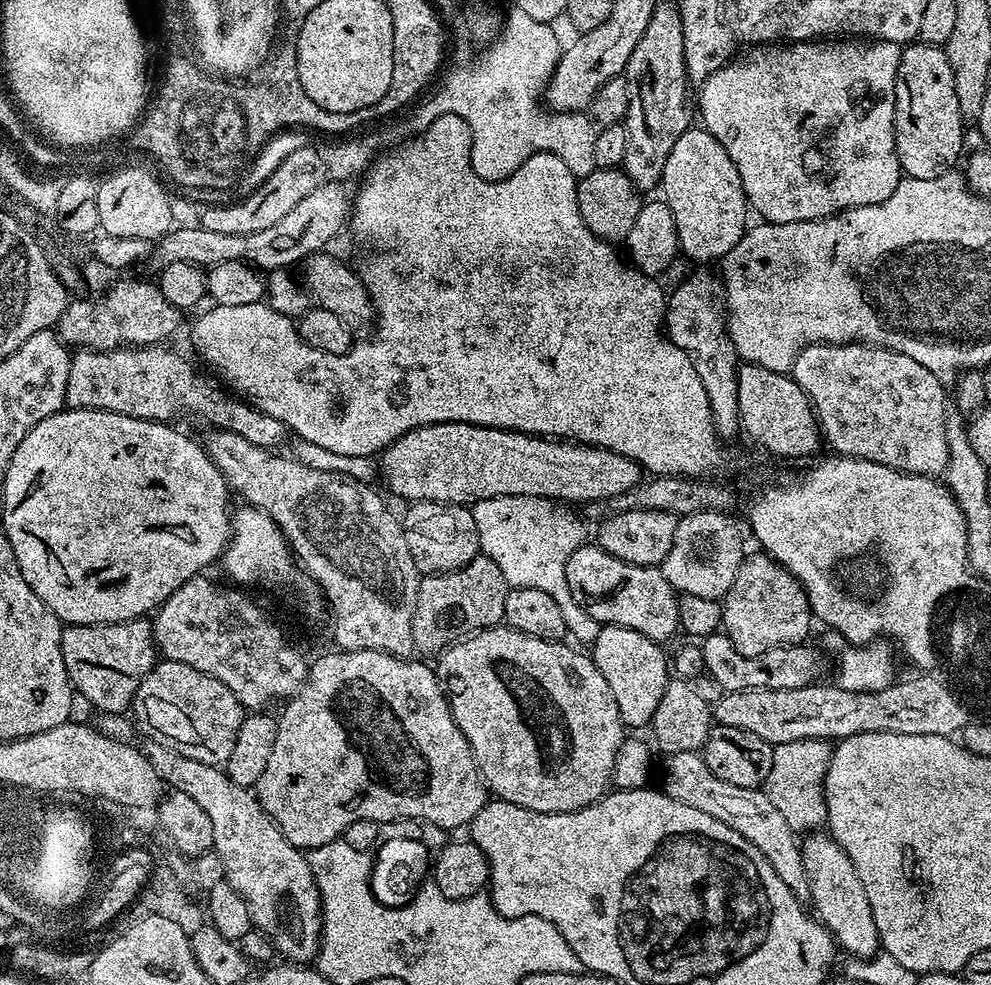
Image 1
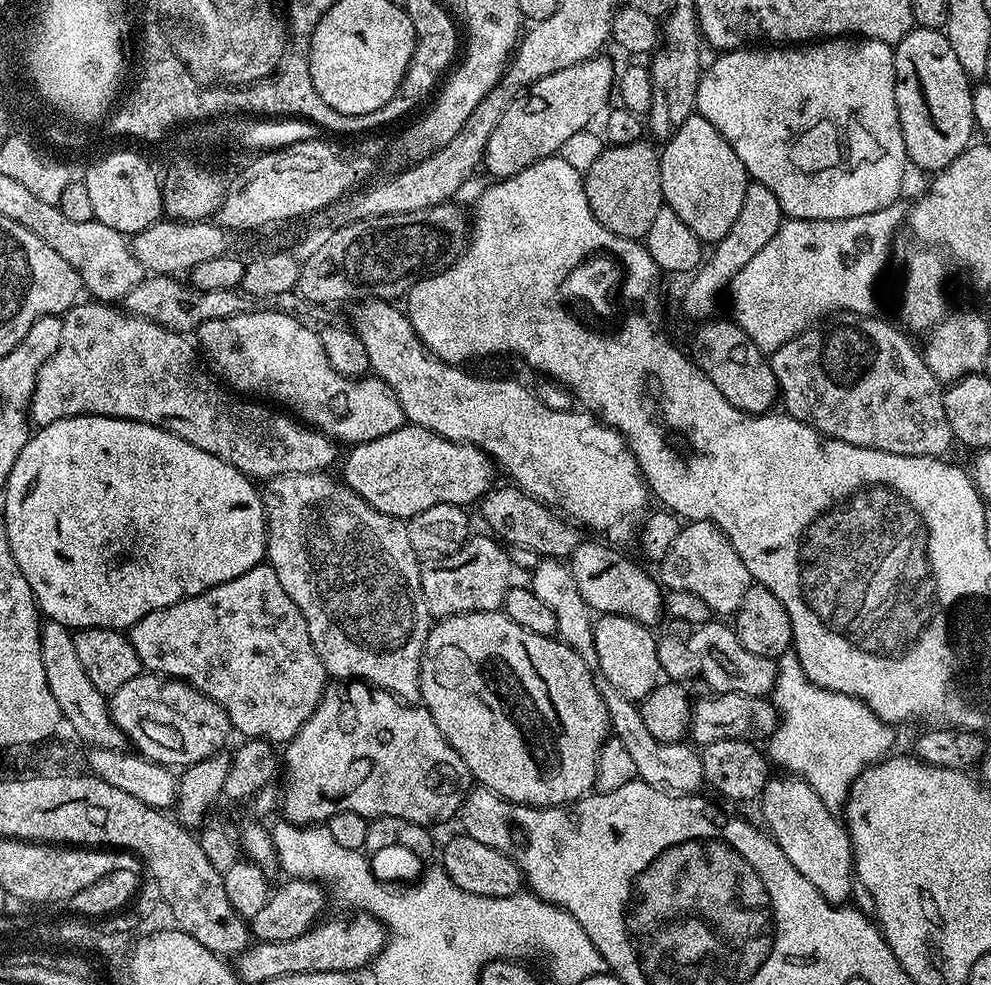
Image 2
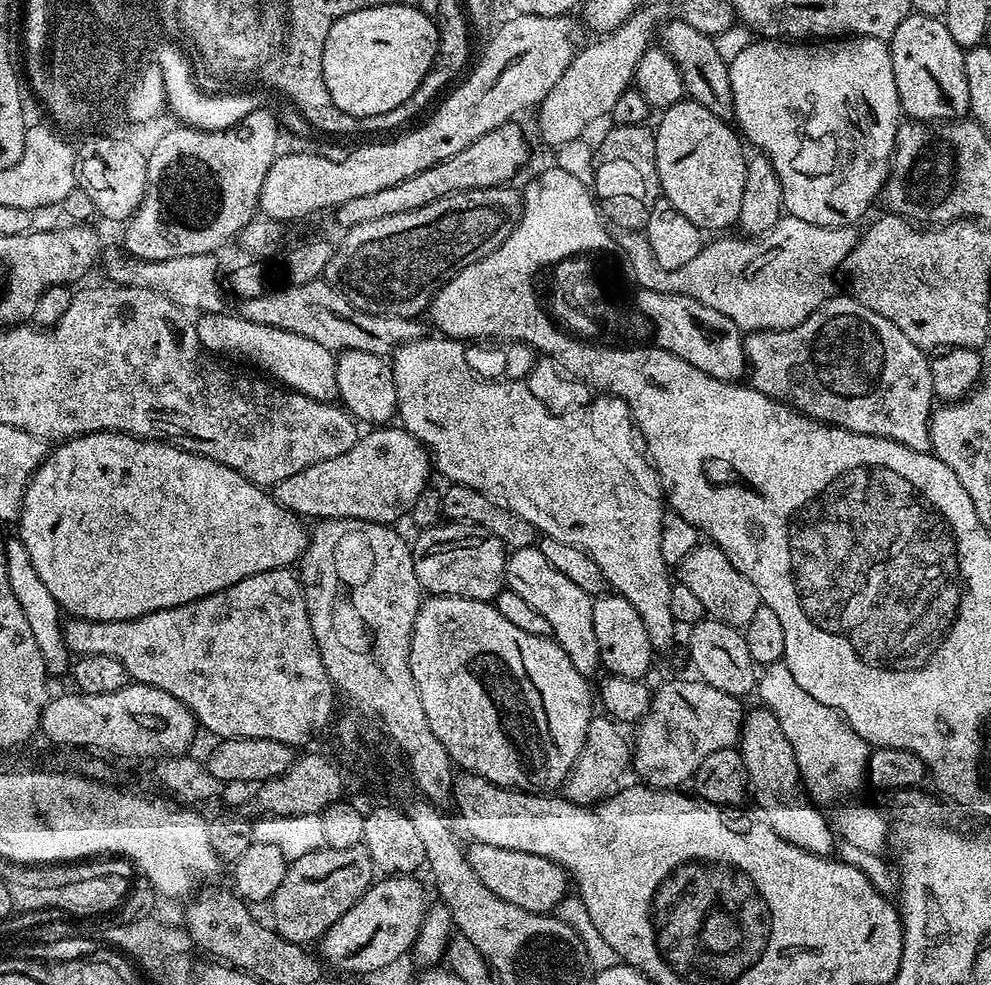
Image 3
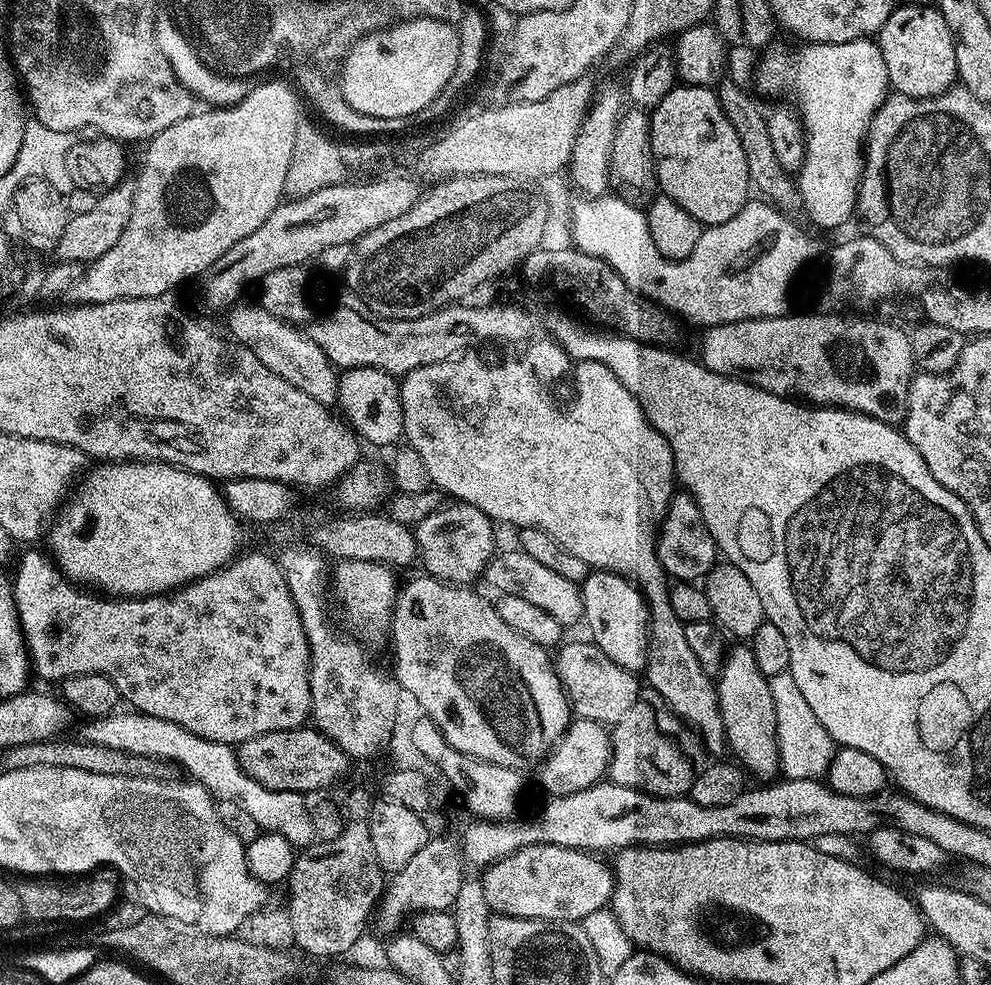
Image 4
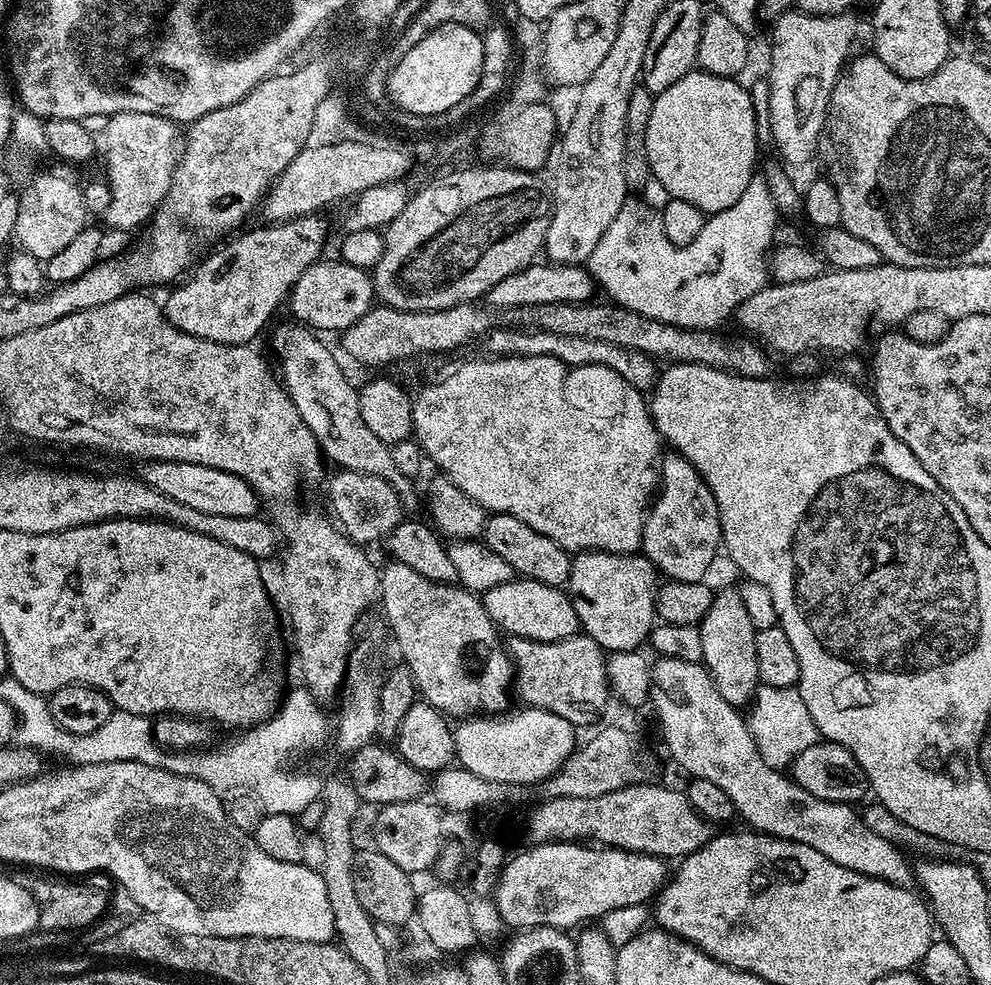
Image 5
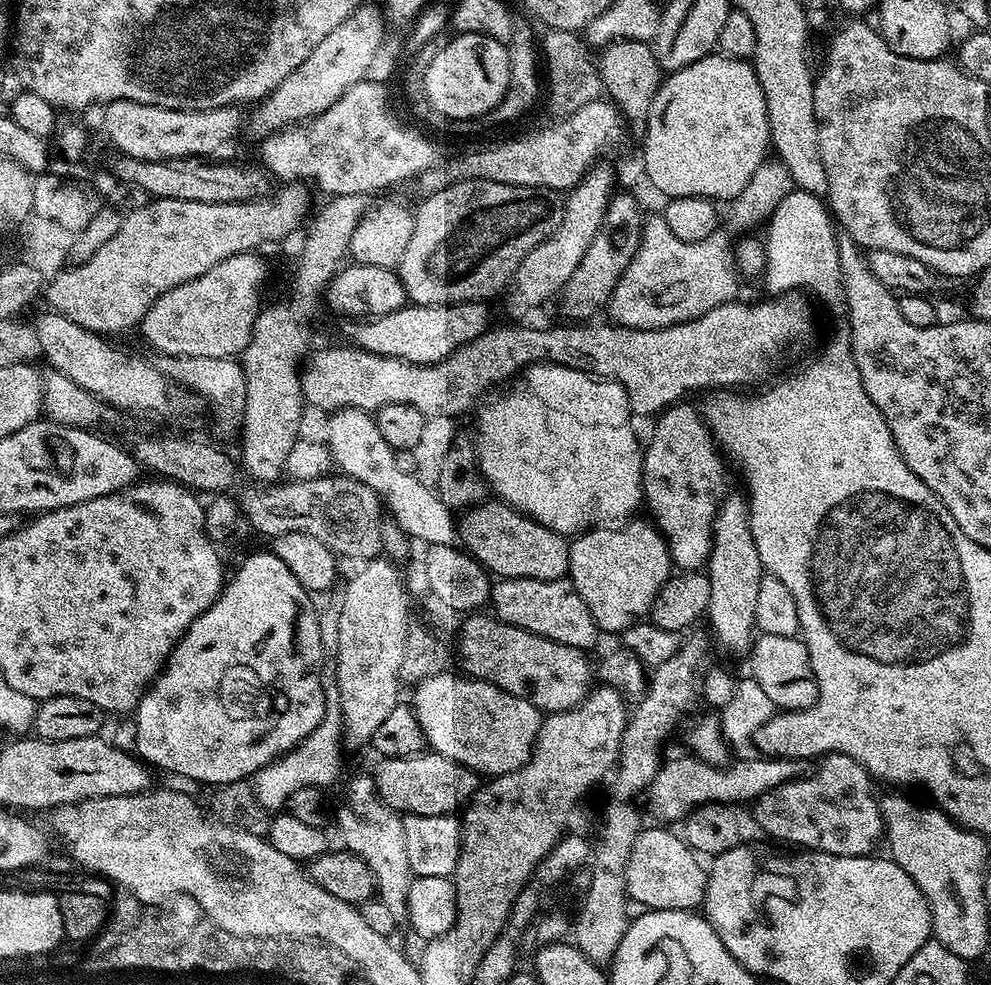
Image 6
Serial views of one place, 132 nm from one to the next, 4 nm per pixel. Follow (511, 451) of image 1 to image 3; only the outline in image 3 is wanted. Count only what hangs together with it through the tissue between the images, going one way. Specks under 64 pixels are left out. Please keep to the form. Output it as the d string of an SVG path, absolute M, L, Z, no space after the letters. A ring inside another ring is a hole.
M376 426L371 430L365 431L361 435L358 442L354 442L354 446L350 446L350 450L346 450L346 454L338 454L338 458L326 458L326 462L318 462L314 466L310 466L306 470L298 470L298 474L290 474L290 478L282 478L274 486L274 495L277 502L284 507L287 512L295 514L297 517L305 518L304 516L316 516L317 521L322 520L365 520L366 522L374 522L375 524L387 524L389 526L395 525L396 519L399 516L407 517L412 511L412 504L419 498L425 495L428 484L428 479L434 476L434 465L429 449L420 443L418 438L414 438L402 426Z

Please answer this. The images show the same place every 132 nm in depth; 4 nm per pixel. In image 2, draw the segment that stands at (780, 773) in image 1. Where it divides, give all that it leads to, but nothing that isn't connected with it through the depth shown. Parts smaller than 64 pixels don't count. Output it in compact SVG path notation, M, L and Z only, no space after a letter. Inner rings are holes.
M795 650L783 652L776 660L776 681L770 693L770 701L779 716L779 724L766 744L771 763L775 767L777 764L785 773L805 780L831 812L843 813L848 803L848 791L852 789L854 781L869 764L880 763L893 751L892 743L896 736L892 732L895 731L878 719L857 696L831 692L810 682L802 670L802 662L798 662Z

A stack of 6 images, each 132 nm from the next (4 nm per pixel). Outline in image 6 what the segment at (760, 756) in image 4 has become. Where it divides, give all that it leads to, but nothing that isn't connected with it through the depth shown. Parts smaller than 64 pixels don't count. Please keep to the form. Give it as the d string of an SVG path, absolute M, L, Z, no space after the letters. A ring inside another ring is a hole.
M725 495L712 527L712 549L708 555L706 575L710 582L710 606L707 623L712 623L711 635L728 652L747 653L752 647L758 610L758 582L766 575L754 546L750 530L748 502L743 495Z

